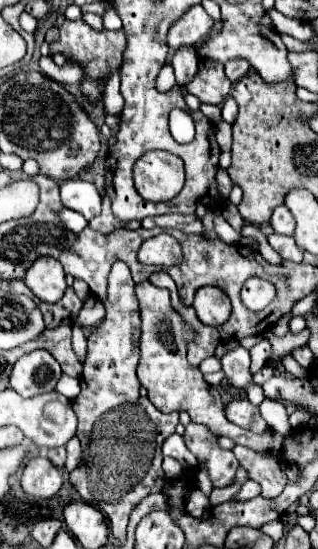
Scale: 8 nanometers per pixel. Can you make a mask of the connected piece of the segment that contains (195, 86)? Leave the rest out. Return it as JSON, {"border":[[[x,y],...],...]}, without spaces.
{"border":[[[200,59],[196,77],[186,85],[186,91],[196,95],[202,103],[222,105],[230,93],[232,83],[224,75],[224,65],[212,59]]]}

